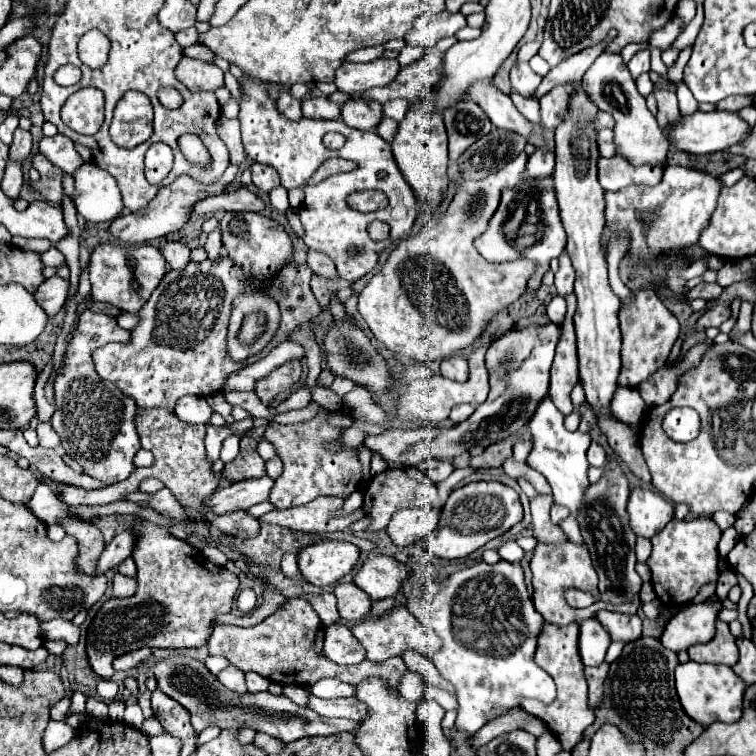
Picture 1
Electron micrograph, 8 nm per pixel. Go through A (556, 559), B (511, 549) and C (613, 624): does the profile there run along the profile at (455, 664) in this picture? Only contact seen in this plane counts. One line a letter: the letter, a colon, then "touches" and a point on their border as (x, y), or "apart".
A: touches (536, 610)
B: touches (510, 561)
C: apart

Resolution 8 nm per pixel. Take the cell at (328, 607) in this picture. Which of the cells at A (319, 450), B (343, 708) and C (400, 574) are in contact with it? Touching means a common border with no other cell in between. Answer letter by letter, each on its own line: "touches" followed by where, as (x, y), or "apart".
A: apart
B: apart
C: apart

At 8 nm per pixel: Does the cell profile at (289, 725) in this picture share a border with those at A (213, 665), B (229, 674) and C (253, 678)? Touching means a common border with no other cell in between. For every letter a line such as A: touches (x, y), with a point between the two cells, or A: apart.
A: touches (208, 669)
B: touches (229, 688)
C: touches (257, 691)

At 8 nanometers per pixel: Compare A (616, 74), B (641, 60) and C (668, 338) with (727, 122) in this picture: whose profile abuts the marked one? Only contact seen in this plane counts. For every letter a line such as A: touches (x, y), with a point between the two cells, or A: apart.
A: touches (668, 140)
B: apart
C: apart

